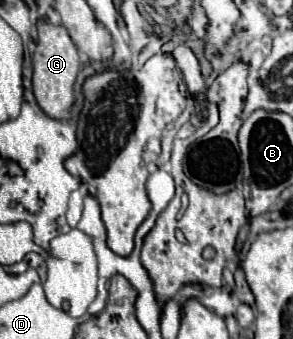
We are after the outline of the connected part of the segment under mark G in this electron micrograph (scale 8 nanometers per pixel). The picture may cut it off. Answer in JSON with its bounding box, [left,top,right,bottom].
[33,18,81,120]

